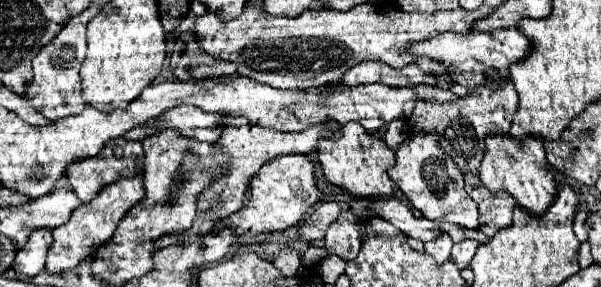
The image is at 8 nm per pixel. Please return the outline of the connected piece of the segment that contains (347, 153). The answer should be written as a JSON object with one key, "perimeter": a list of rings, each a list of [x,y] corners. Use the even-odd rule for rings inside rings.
{"perimeter":[[[325,121],[327,129],[337,131],[337,139],[323,139],[317,145],[319,163],[329,183],[347,189],[353,197],[387,197],[393,195],[395,185],[387,175],[387,169],[395,163],[395,151],[377,137],[377,133],[367,133],[363,125],[349,121],[347,125],[337,125],[337,121]]]}

